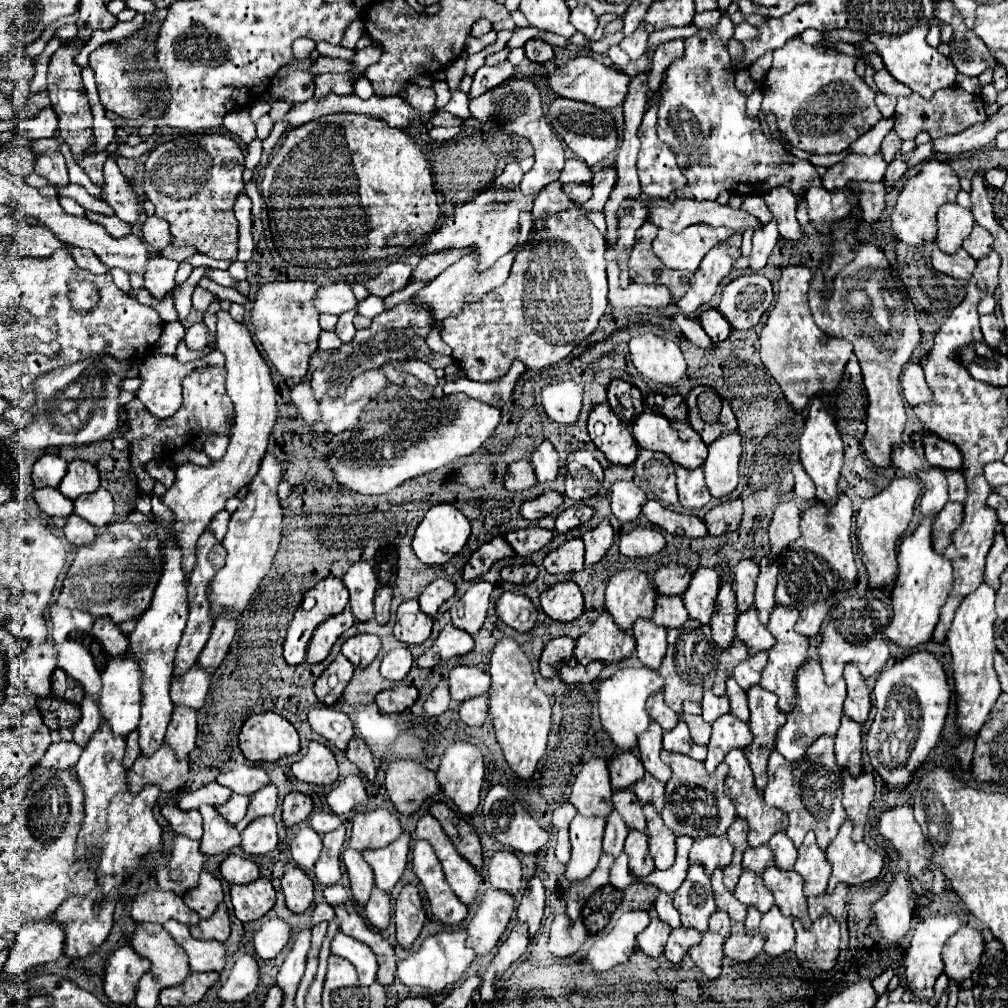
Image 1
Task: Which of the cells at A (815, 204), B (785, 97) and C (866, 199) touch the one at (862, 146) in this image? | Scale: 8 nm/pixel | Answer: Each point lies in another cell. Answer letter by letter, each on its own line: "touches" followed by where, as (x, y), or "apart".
A: apart
B: touches (864, 133)
C: apart

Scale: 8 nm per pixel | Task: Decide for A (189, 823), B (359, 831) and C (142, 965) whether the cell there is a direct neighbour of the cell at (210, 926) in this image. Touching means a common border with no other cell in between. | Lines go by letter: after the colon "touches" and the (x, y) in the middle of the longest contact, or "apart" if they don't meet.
A: apart
B: apart
C: apart

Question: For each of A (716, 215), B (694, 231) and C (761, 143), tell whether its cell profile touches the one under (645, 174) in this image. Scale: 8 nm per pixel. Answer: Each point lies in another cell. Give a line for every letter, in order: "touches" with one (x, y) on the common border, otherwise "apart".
A: touches (653, 196)
B: apart
C: touches (669, 147)

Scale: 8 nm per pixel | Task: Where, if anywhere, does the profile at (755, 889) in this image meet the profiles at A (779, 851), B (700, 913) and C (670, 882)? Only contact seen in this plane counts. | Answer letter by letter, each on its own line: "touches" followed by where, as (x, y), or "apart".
A: apart
B: apart
C: apart

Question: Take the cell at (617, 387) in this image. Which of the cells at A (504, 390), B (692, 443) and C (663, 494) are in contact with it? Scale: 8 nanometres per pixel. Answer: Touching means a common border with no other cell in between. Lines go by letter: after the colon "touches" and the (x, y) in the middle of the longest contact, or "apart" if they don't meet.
A: apart
B: touches (638, 415)
C: apart

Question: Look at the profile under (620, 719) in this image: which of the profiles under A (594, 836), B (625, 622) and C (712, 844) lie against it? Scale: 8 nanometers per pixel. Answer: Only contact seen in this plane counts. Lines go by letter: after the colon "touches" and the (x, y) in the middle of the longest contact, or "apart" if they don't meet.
A: apart
B: apart
C: apart

